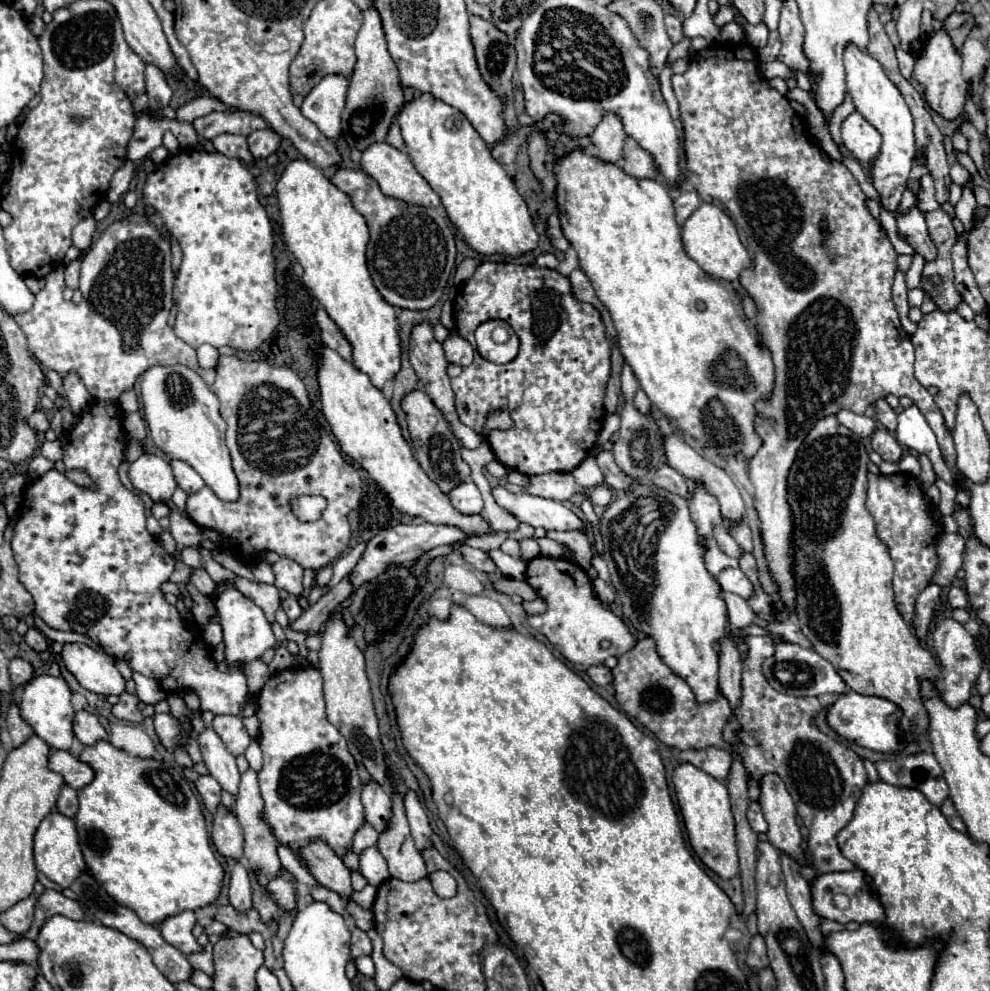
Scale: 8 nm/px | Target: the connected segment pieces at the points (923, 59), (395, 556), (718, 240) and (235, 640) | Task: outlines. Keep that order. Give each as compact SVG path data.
M937 29L927 39L921 55L917 57L913 77L921 85L925 85L925 99L931 105L933 111L943 115L945 119L955 119L955 117L963 115L963 105L965 105L965 95L967 95L967 81L961 75L961 55L957 53L949 35L943 29Z
M423 521L419 525L387 527L387 529L379 531L367 543L367 549L365 549L363 557L359 559L359 563L351 571L351 583L355 587L359 587L367 579L373 579L375 575L379 575L379 571L385 571L387 565L391 565L391 563L411 563L421 553L425 553L425 551L429 551L429 549L433 549L437 545L451 545L451 543L457 543L457 541L465 541L467 537L469 537L469 533L465 533L459 527L453 527L453 525L433 525L433 523L427 523L427 521Z
M703 201L691 213L691 217L685 221L683 245L685 245L687 255L693 261L697 261L699 267L703 267L703 271L713 275L715 279L735 281L743 269L751 267L751 257L749 257L747 249L743 247L743 243L739 241L739 235L737 235L737 229L735 229L731 217L721 207L717 207L713 203Z
M229 587L229 589L221 591L215 597L215 605L217 605L221 627L223 627L223 643L225 643L227 663L243 661L243 665L247 665L253 659L261 657L265 649L277 645L275 637L273 637L273 631L271 631L271 623L267 621L261 607L255 605L251 599L247 599L243 593L239 593L235 587Z

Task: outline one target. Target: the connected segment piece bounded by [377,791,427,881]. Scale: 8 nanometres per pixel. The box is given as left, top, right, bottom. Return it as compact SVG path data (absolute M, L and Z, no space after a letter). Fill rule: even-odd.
M393 791L391 799L393 799L393 815L389 827L379 835L377 849L385 857L391 877L401 881L419 881L427 877L427 869L407 827L403 797Z

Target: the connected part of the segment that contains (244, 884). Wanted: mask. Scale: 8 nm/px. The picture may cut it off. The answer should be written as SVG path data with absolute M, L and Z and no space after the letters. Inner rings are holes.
M239 861L230 865L230 883L229 883L229 902L237 909L237 911L249 911L253 901L251 901L251 879L247 869L243 867L243 863Z

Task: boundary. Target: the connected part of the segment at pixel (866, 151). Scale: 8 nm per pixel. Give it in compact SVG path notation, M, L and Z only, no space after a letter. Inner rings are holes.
M851 113L841 125L841 139L847 151L859 163L871 163L881 151L879 131L863 119L861 113Z

